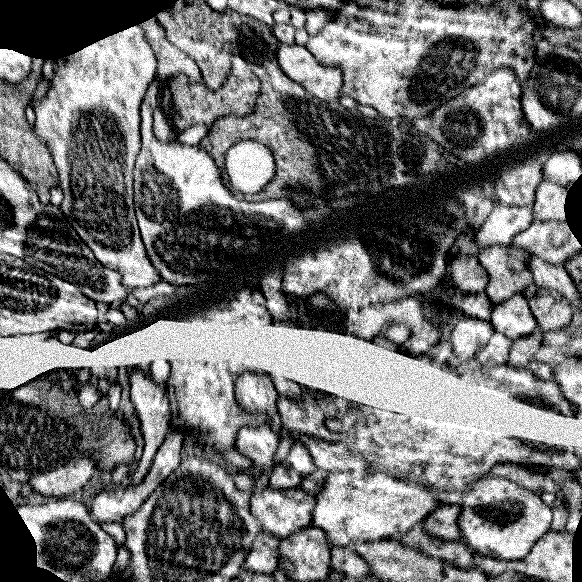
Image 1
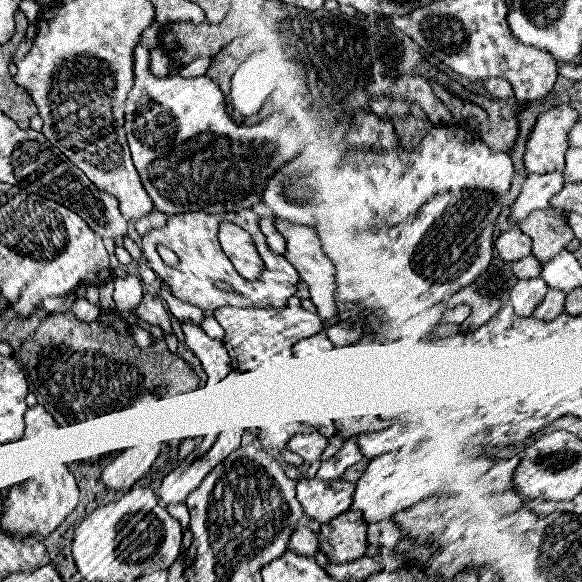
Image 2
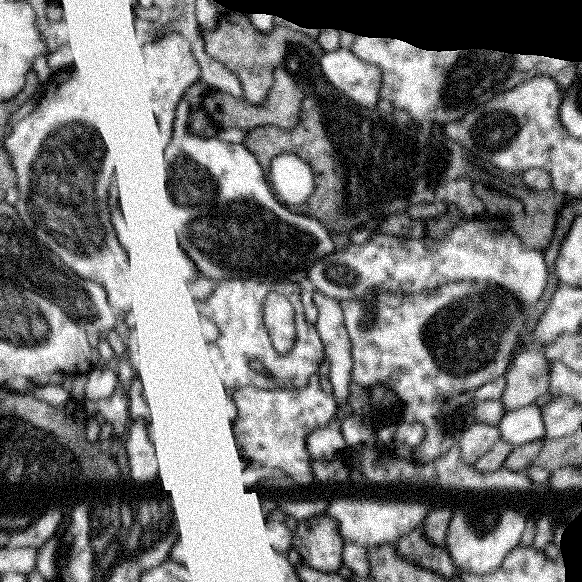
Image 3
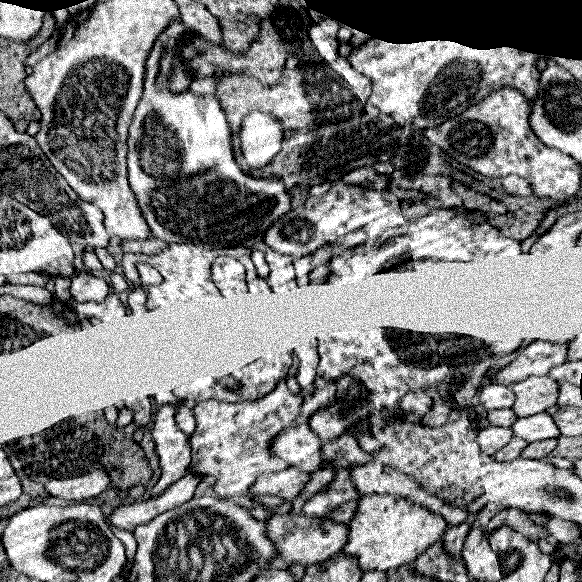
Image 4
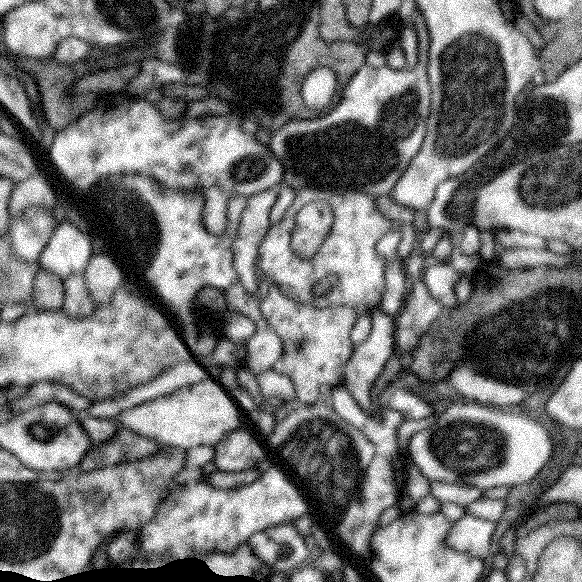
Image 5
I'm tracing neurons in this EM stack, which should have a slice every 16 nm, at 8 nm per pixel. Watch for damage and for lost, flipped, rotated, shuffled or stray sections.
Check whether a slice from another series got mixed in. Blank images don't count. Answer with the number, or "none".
none

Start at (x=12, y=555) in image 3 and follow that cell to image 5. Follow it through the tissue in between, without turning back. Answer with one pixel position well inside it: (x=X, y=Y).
(x=461, y=495)

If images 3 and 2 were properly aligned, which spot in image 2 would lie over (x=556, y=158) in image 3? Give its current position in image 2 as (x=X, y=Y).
(x=512, y=67)

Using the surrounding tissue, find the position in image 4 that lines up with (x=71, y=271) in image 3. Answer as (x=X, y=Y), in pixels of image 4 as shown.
(x=72, y=192)

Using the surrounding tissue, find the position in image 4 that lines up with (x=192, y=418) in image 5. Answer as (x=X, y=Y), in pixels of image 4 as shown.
(x=389, y=536)

